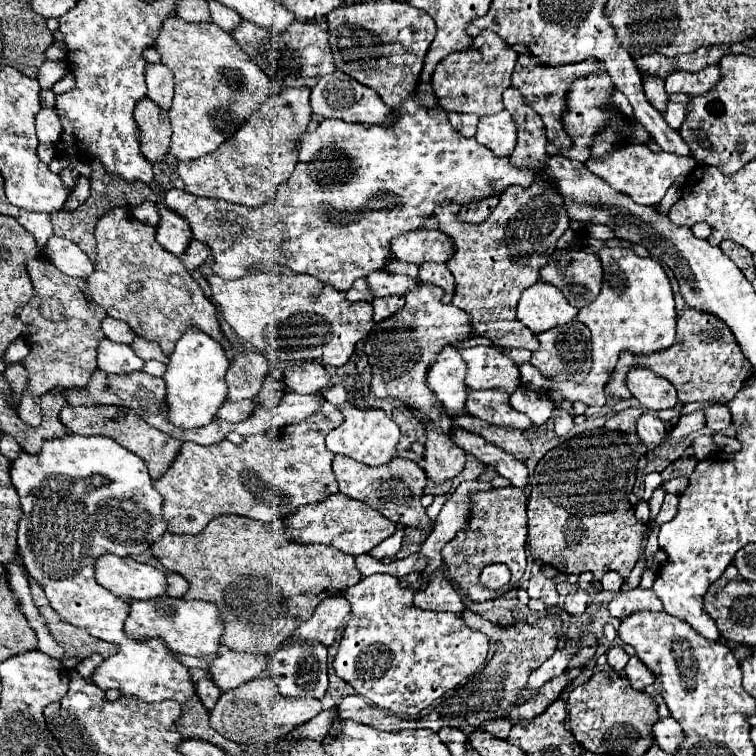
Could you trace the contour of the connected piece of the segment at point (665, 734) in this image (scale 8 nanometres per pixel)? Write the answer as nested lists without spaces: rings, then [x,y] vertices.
[[[672,717],[668,719],[660,719],[656,725],[654,725],[654,739],[656,739],[656,745],[660,749],[664,749],[666,753],[674,755],[684,739],[684,731],[682,727],[678,725],[678,721],[674,721]]]

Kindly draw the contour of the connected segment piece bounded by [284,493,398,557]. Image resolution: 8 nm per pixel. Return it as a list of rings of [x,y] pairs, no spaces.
[[[336,493],[336,495],[324,499],[316,505],[306,505],[302,511],[284,517],[284,521],[288,523],[286,533],[288,533],[288,537],[292,537],[292,541],[332,545],[332,547],[348,553],[348,555],[354,555],[354,557],[368,553],[370,549],[380,545],[398,527],[396,523],[388,521],[382,513],[378,513],[370,505],[364,505],[362,501],[350,499],[342,493]]]

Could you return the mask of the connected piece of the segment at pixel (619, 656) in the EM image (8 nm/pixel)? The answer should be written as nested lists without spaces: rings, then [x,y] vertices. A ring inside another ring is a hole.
[[[612,647],[608,653],[606,653],[606,657],[608,657],[608,663],[610,663],[610,667],[614,667],[618,673],[622,673],[624,671],[624,667],[626,667],[626,663],[628,663],[628,653],[622,649],[622,647]]]

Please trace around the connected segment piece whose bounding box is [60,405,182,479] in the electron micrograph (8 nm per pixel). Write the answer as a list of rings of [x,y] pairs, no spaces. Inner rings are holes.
[[[66,405],[60,411],[60,421],[68,427],[68,431],[72,431],[76,435],[104,435],[104,437],[114,439],[116,443],[120,443],[122,447],[126,447],[128,451],[132,451],[144,459],[152,479],[160,479],[168,471],[168,467],[172,465],[172,461],[176,457],[176,451],[180,451],[180,447],[182,447],[182,441],[154,429],[142,417],[138,417],[132,409],[126,409],[126,407],[110,407],[110,405],[108,407],[106,405],[70,407],[70,405]]]

